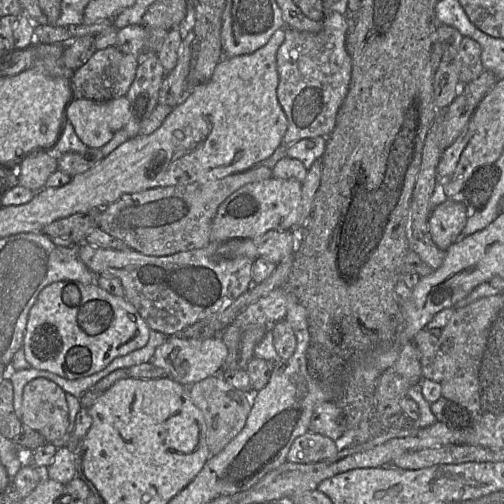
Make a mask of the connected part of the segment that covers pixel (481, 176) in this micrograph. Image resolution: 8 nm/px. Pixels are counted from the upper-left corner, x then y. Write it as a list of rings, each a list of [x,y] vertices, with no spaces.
[[[495,163],[479,166],[464,183],[458,198],[471,211],[482,209],[499,179],[500,170]]]

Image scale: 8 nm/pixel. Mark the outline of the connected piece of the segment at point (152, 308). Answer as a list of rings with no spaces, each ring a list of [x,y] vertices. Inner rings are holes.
[[[210,241],[207,246],[200,249],[156,257],[147,256],[135,250],[119,251],[93,247],[84,242],[79,245],[78,257],[92,273],[119,279],[125,291],[124,297],[135,307],[149,329],[169,337],[179,335],[195,322],[217,313],[246,292],[253,284],[253,260],[246,256],[234,258],[219,256],[218,249],[223,243]]]

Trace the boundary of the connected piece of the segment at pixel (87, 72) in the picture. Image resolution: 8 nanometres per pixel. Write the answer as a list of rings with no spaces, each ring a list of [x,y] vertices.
[[[116,46],[97,50],[82,67],[74,72],[72,97],[105,102],[125,96],[135,79],[138,66],[139,56],[125,54]]]

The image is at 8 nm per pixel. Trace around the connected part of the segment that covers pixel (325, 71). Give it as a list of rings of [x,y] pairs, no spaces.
[[[331,11],[323,29],[318,33],[299,31],[284,27],[285,39],[277,51],[277,70],[279,83],[277,86],[278,101],[287,117],[287,130],[281,145],[289,145],[309,137],[328,137],[336,124],[338,110],[347,94],[351,78],[351,57],[345,46],[347,19],[345,15]]]

